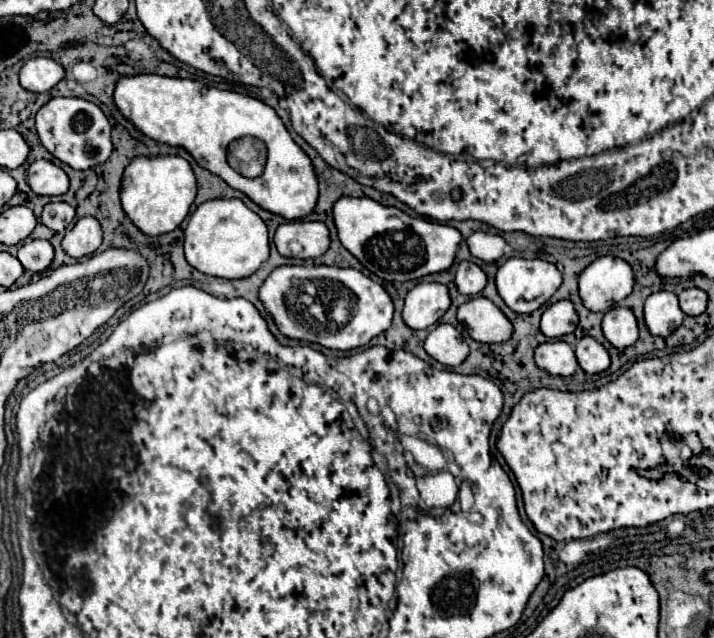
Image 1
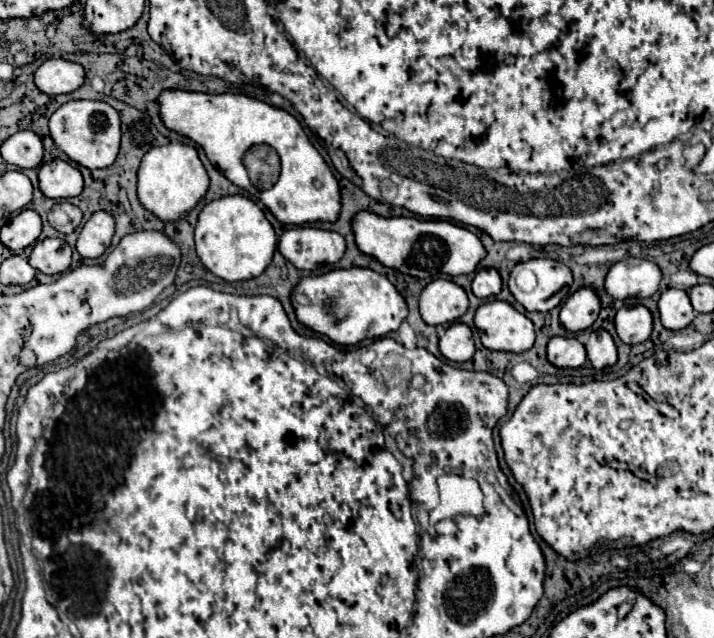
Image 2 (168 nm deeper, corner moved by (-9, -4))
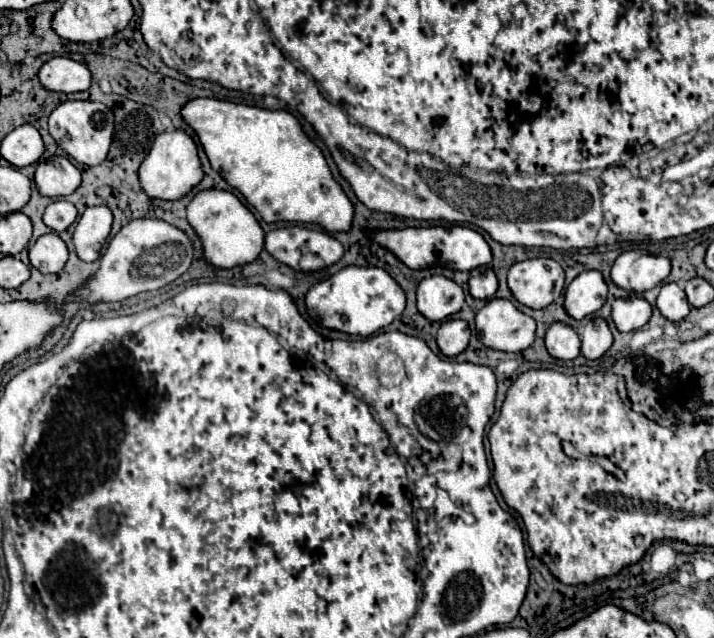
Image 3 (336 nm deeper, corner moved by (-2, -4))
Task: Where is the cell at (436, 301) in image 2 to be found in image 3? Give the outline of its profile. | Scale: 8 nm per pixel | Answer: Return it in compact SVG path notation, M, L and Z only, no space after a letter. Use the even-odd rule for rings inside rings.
M443 275L425 277L417 287L417 309L429 321L445 321L449 315L457 313L463 303L463 289Z

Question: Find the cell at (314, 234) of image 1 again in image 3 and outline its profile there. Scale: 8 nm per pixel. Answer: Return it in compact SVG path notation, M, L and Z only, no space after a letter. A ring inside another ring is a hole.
M297 225L279 227L265 235L265 249L281 263L299 269L299 259L305 253L317 253L331 267L343 257L343 245L329 233L313 231Z

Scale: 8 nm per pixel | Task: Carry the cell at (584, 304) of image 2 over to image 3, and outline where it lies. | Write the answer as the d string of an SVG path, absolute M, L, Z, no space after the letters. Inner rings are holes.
M597 269L583 271L565 289L565 309L575 319L583 319L601 309L605 299L607 299L607 283L601 271Z

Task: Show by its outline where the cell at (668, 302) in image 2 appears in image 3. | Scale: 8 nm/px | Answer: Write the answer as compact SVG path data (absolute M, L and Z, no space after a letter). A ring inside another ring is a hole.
M665 283L657 295L657 307L669 321L681 321L689 313L685 291L677 283Z

